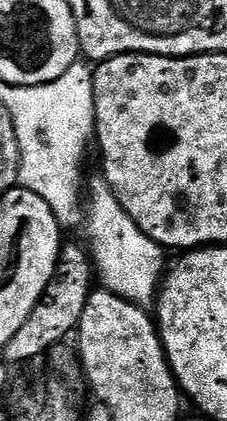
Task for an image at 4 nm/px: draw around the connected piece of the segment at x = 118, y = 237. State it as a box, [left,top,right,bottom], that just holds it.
[86,179,167,306]

